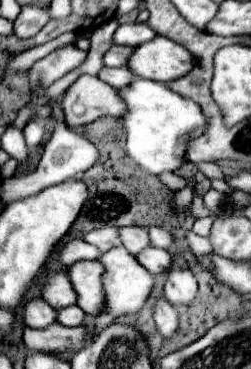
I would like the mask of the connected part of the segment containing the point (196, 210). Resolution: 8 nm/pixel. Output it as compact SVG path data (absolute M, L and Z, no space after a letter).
M194 191L194 199L192 199L192 217L194 217L194 219L202 219L202 217L210 217L210 215L212 215L212 211L208 211L208 209L204 207L202 195L198 195L198 193Z

